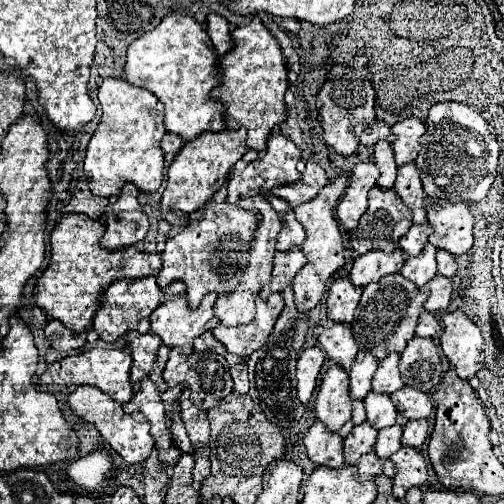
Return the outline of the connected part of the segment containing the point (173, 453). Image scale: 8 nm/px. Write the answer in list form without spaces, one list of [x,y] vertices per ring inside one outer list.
[[[158,447],[158,455],[160,455],[160,461],[164,463],[164,465],[170,465],[170,467],[174,467],[176,465],[176,461],[178,461],[178,457],[180,457],[180,451],[176,449],[176,447]]]

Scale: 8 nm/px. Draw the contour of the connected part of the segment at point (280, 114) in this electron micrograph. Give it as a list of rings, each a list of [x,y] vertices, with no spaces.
[[[258,15],[244,27],[232,31],[234,47],[220,59],[220,85],[214,87],[212,99],[226,105],[224,123],[228,129],[246,127],[248,129],[248,147],[256,151],[266,149],[266,137],[280,127],[286,119],[284,93],[288,89],[286,79],[286,59],[280,51],[280,45],[264,27]]]

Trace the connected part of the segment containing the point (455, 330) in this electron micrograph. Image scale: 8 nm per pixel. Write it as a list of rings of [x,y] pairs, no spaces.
[[[460,309],[446,313],[442,317],[442,327],[442,351],[450,359],[450,363],[454,363],[458,377],[474,377],[484,363],[484,339],[480,335],[480,329]]]

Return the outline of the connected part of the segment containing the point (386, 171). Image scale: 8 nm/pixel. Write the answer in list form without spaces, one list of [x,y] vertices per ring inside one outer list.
[[[378,141],[374,145],[374,163],[380,169],[380,177],[378,177],[378,187],[388,189],[394,185],[396,179],[396,163],[394,163],[394,153],[388,141]]]

